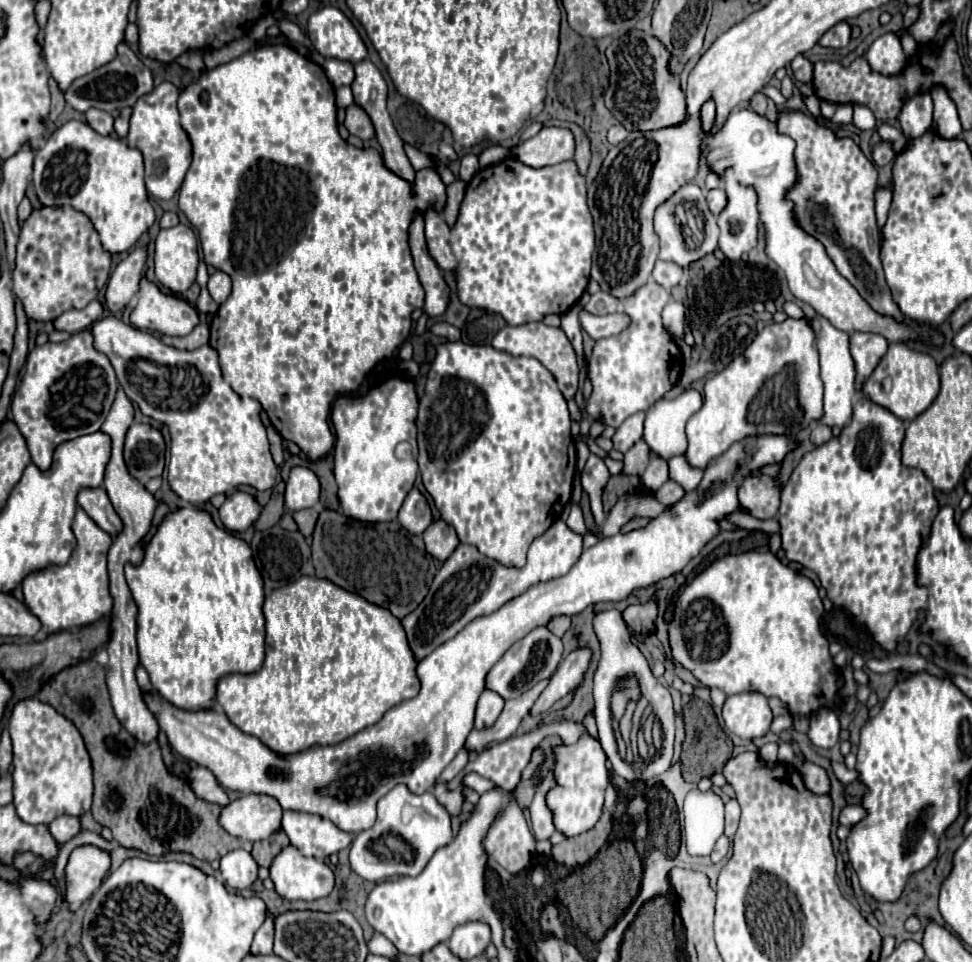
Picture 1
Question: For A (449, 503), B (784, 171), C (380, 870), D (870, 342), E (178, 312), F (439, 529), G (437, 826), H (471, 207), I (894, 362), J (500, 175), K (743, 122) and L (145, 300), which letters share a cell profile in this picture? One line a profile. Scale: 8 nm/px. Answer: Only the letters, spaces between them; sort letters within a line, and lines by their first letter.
A
B K
C G
D
E L
F
H J
I

